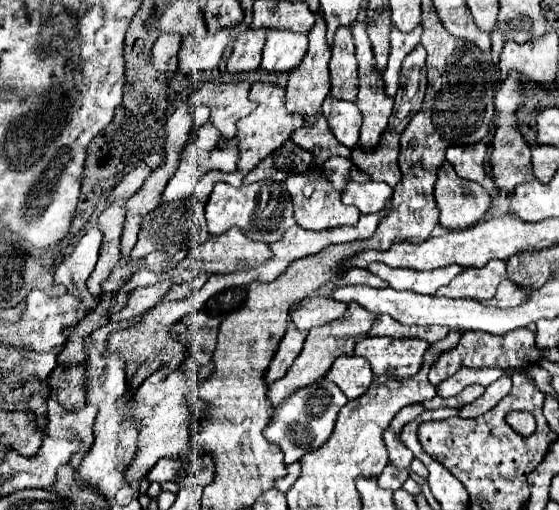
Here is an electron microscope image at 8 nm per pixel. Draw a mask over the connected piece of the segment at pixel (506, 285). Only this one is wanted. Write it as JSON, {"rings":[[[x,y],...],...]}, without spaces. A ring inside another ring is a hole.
{"rings":[[[509,278],[503,280],[497,288],[497,294],[493,300],[489,300],[491,306],[497,308],[513,308],[517,304],[523,304],[531,296],[529,288],[519,288],[519,284],[513,284]]]}

